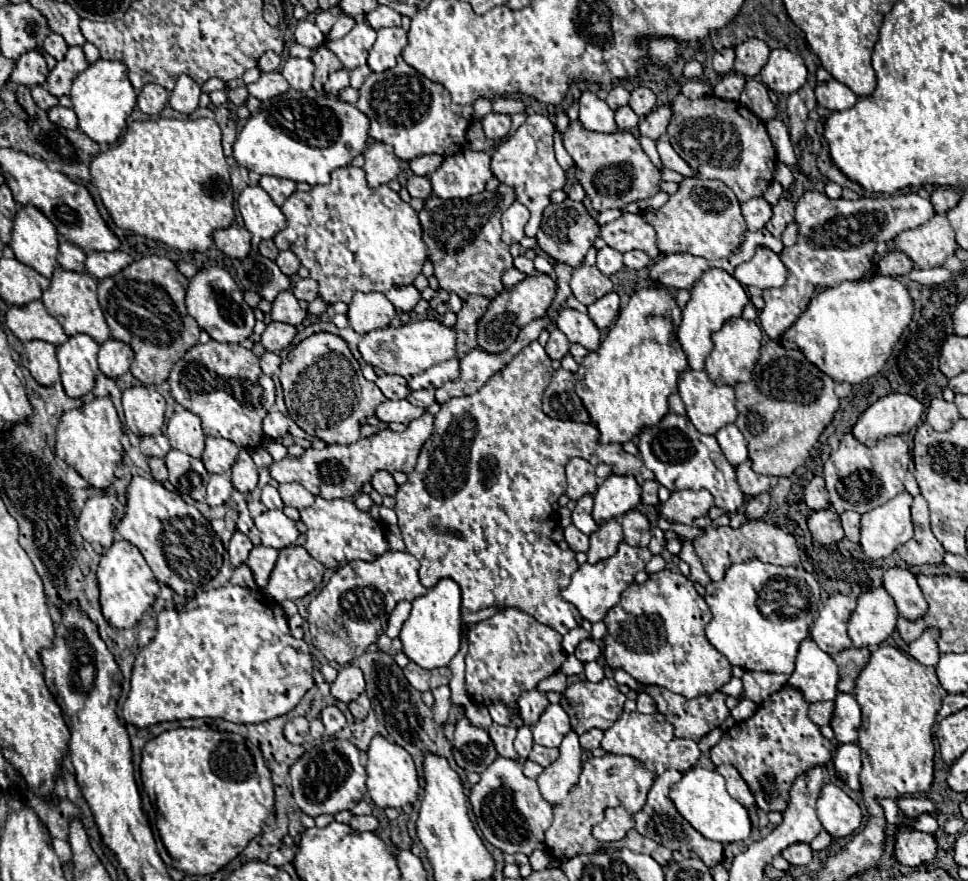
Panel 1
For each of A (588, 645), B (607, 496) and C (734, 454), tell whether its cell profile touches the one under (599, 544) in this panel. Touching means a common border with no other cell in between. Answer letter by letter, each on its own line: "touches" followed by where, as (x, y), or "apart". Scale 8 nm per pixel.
A: apart
B: touches (608, 520)
C: apart

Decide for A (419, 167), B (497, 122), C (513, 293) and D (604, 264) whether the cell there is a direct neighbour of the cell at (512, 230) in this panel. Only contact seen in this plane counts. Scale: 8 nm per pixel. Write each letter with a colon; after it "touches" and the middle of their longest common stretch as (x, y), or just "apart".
A: apart
B: apart
C: apart
D: apart

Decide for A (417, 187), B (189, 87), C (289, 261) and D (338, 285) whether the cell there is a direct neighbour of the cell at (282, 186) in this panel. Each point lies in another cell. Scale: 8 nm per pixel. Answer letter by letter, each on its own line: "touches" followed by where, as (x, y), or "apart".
A: apart
B: apart
C: apart
D: touches (288, 196)

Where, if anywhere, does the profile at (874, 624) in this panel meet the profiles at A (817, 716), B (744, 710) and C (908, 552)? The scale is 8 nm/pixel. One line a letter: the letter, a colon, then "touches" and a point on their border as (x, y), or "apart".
A: apart
B: apart
C: apart

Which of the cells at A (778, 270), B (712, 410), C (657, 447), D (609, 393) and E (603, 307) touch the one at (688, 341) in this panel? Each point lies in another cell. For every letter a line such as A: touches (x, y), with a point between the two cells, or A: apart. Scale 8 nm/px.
A: touches (739, 281)
B: touches (696, 369)
C: apart
D: touches (677, 339)
E: apart

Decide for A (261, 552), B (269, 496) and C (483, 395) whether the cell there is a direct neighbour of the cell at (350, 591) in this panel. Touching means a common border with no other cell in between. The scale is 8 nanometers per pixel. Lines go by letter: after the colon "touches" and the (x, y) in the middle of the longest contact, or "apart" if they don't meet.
A: apart
B: apart
C: touches (418, 569)

